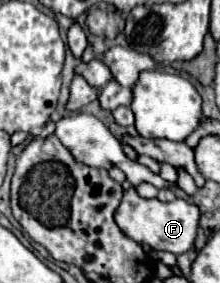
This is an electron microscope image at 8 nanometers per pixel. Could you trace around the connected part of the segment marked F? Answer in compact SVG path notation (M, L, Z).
M129 188L115 210L115 222L119 228L133 238L135 242L149 246L153 250L167 250L173 254L183 254L193 246L197 226L199 226L199 208L185 200L173 200L173 202L159 202L157 198L145 200L137 196L135 188Z

